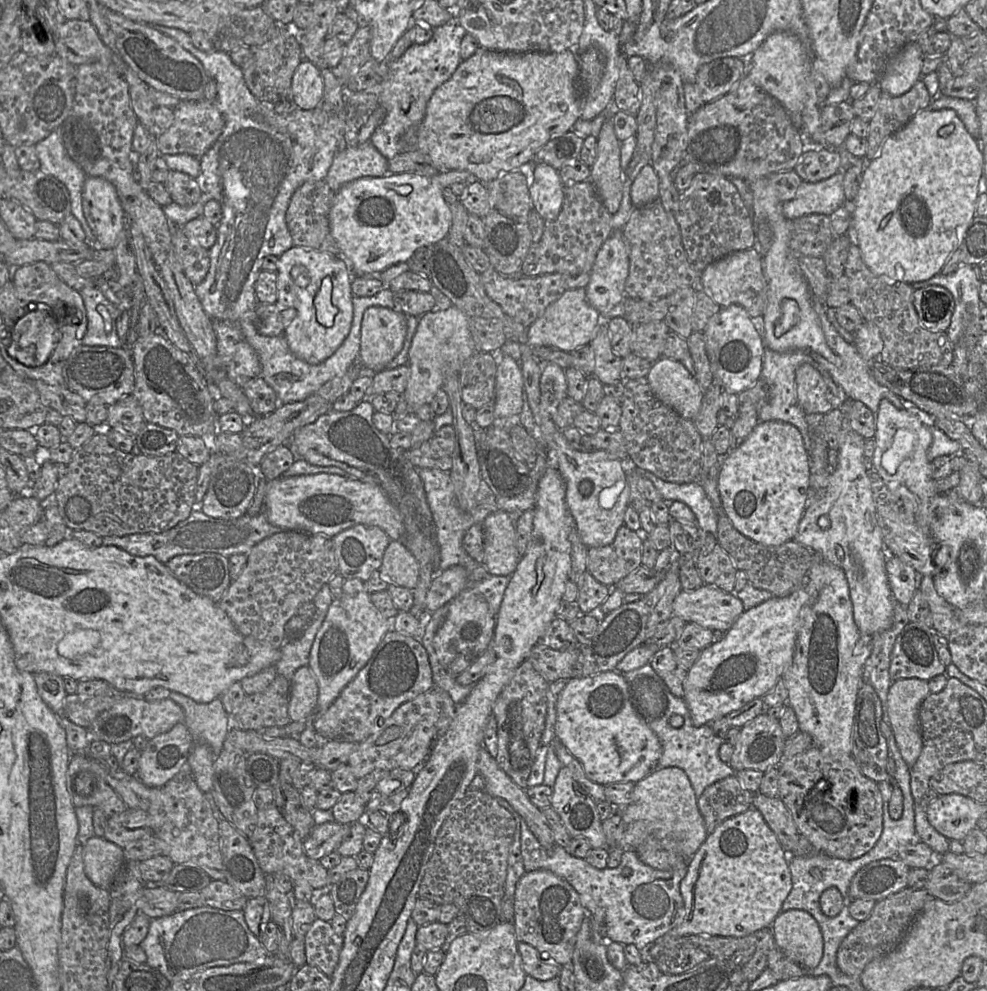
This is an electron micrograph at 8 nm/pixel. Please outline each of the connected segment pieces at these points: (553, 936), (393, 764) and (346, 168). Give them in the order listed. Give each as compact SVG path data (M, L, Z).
M546 869L525 872L516 884L513 897L514 930L518 942L526 942L533 946L542 960L557 962L562 966L570 966L576 935L581 927L587 910L582 906L576 890L563 878Z
M433 687L400 705L377 732L356 745L347 764L357 779L375 770L417 770L425 762L436 740L436 725L440 716L438 689Z
M370 142L338 151L325 178L335 192L347 182L363 176L384 176L390 173L388 159Z

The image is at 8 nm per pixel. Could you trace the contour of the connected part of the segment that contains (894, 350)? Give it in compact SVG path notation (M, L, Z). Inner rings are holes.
M854 242L849 248L844 274L848 277L850 303L858 309L864 321L873 323L880 330L884 345L879 360L900 370L951 365L954 345L947 331L930 331L922 326L913 304L912 284L874 274L865 264L860 248Z

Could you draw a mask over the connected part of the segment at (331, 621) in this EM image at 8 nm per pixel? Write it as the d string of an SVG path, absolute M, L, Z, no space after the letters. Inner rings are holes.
M360 579L345 580L343 593L329 606L310 652L309 667L315 675L319 687L315 717L331 706L344 687L367 664L390 629L390 620L385 618L372 603L364 582Z

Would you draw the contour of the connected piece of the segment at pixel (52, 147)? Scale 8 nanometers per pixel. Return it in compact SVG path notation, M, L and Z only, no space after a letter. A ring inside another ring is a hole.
M62 125L35 145L39 170L62 182L71 200L71 214L80 222L88 243L95 245L95 236L82 209L82 190L87 175L67 154L62 138Z

